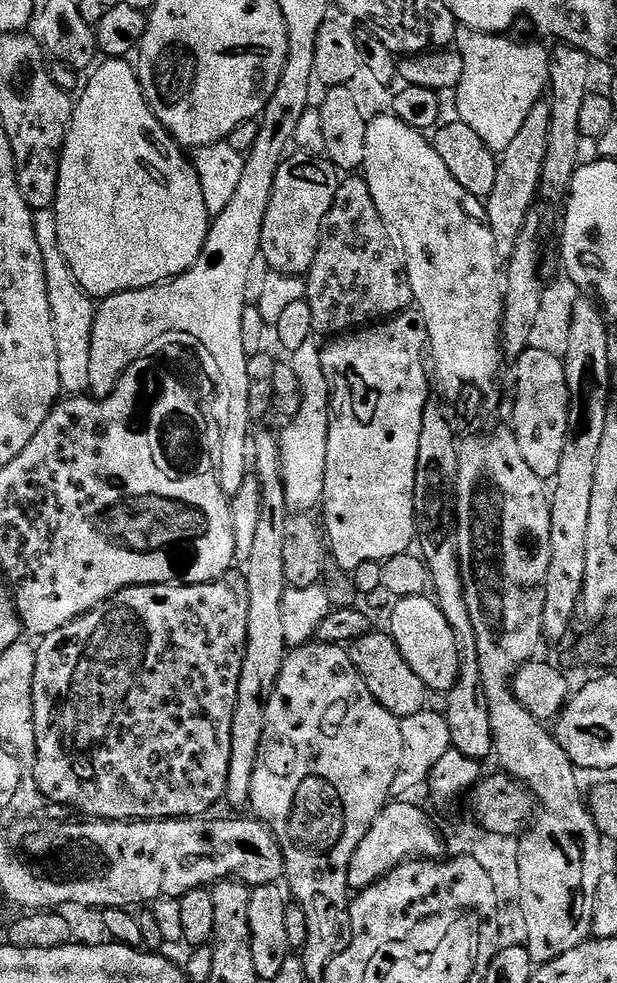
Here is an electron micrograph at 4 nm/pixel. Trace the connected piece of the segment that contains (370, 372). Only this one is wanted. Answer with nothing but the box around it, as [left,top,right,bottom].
[322,310,430,570]

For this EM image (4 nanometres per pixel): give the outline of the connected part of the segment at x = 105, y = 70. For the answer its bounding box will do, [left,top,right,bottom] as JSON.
[54,58,210,298]

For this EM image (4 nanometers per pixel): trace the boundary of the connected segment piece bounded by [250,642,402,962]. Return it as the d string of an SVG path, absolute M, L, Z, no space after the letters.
M309 642L300 648L291 649L285 655L284 665L280 671L278 682L274 686L274 694L266 706L266 730L262 730L262 742L258 746L258 762L254 762L254 782L250 786L250 808L253 808L255 819L260 820L274 833L282 846L284 854L284 871L286 873L286 884L294 895L295 903L306 910L306 926L308 927L307 947L321 962L327 962L345 947L346 936L340 933L340 927L345 927L346 917L350 907L350 889L347 884L347 871L350 870L350 860L358 849L358 844L365 838L366 832L370 830L378 814L382 813L384 807L389 804L392 796L391 787L394 776L398 772L398 764L402 757L402 730L400 720L386 706L382 706L370 694L370 686L362 678L362 674L354 666L352 659L348 657L347 651L338 644L323 644Z

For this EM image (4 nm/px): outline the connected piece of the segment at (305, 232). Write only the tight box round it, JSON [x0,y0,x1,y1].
[260,151,342,277]

